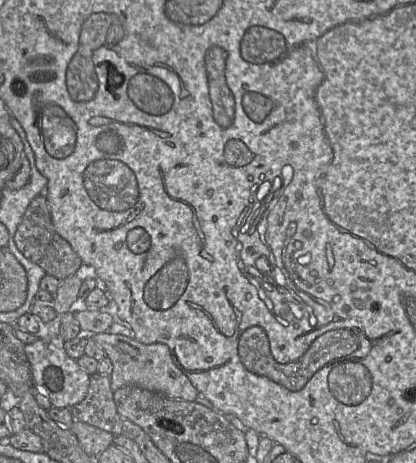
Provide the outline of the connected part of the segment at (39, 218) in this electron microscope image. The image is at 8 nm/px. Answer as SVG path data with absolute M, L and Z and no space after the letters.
M38 195L32 199L13 235L13 241L28 260L41 267L46 274L60 280L76 275L84 267L81 258L70 244L56 232L44 195Z

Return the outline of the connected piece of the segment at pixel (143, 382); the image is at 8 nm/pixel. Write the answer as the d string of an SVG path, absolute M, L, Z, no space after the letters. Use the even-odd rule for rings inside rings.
M98 333L89 339L99 344L111 361L113 370L110 377L113 392L125 386L138 386L168 398L193 402L202 398L189 378L176 366L167 345L162 343L143 344L127 336Z

